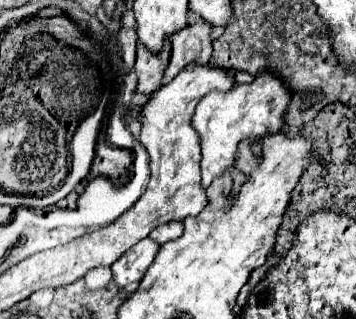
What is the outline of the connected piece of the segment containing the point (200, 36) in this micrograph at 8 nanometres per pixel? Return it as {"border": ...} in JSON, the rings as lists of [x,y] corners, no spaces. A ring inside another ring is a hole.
{"border":[[[200,20],[198,24],[188,26],[174,36],[170,64],[164,72],[164,84],[170,82],[190,62],[196,62],[196,64],[206,64],[208,62],[208,58],[212,54],[210,32],[212,32],[212,26],[204,20]]]}

